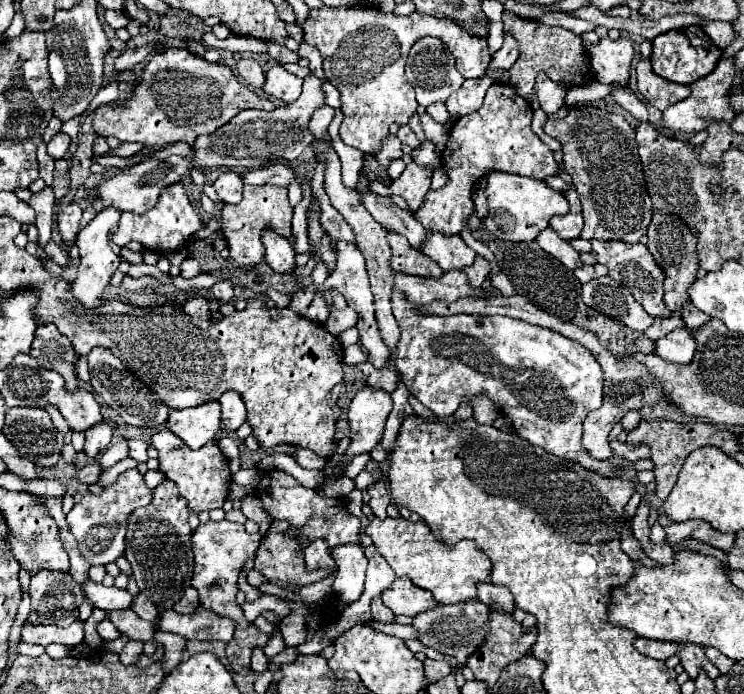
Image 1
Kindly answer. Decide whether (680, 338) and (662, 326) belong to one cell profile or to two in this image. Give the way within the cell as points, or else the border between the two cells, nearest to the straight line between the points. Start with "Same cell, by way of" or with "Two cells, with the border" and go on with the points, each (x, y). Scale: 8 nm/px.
Two cells, with the border (654, 341), (663, 338), (664, 336), (666, 336), (666, 334), (672, 332), (672, 330), (676, 330), (676, 328), (685, 327)

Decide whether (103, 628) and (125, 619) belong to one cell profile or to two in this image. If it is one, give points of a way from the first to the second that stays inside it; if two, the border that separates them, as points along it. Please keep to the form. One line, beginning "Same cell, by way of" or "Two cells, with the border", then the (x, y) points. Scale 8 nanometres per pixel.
Two cells, with the border (107, 617), (108, 620), (111, 620), (112, 624), (114, 624), (114, 626), (116, 626), (116, 628), (121, 632), (121, 635)

